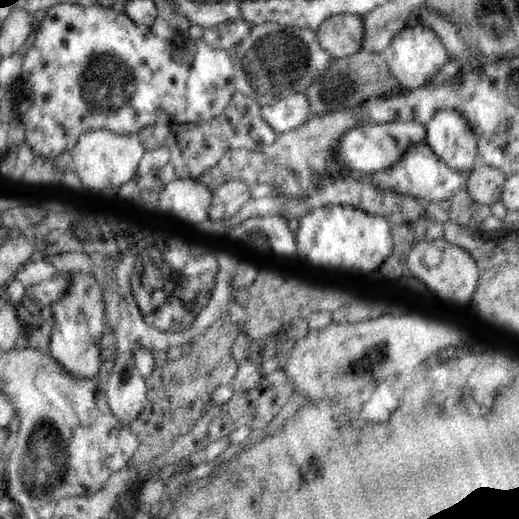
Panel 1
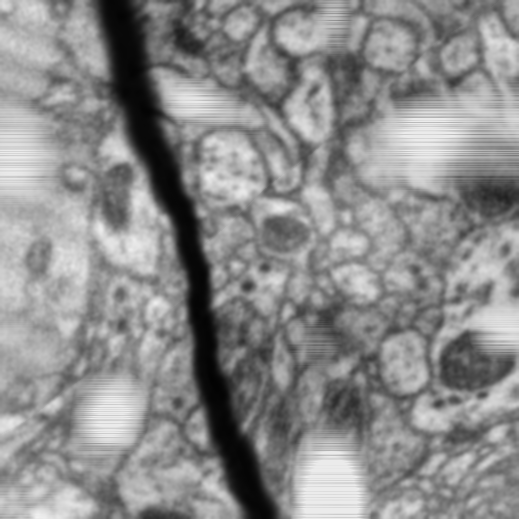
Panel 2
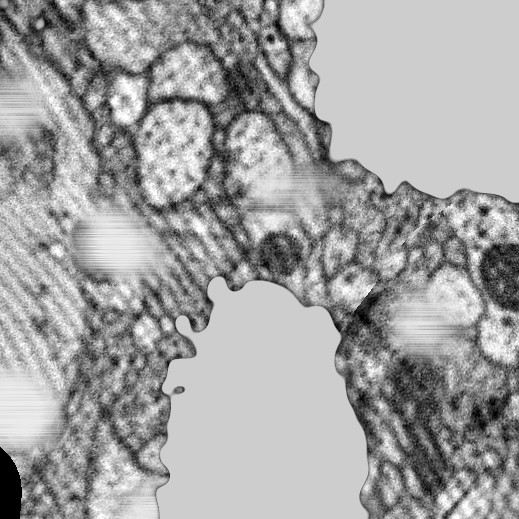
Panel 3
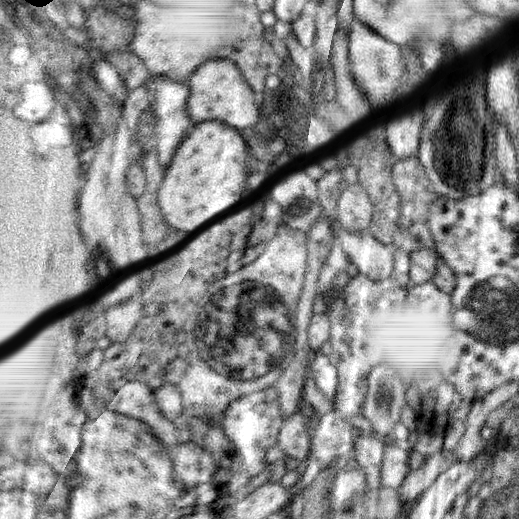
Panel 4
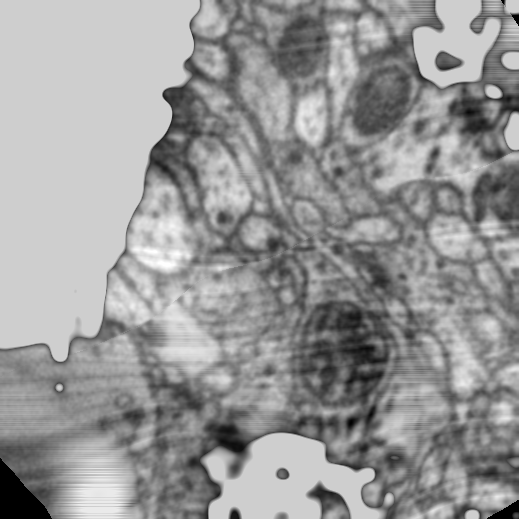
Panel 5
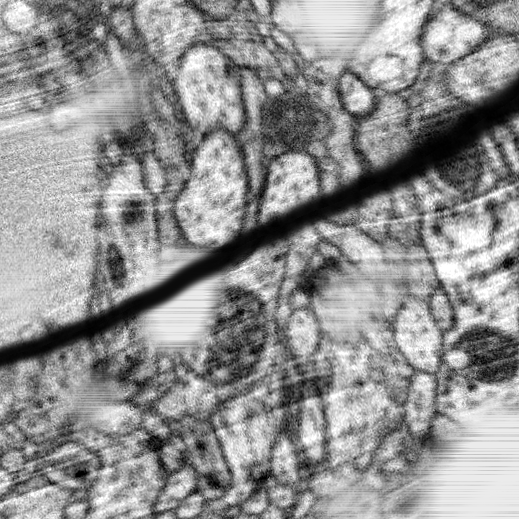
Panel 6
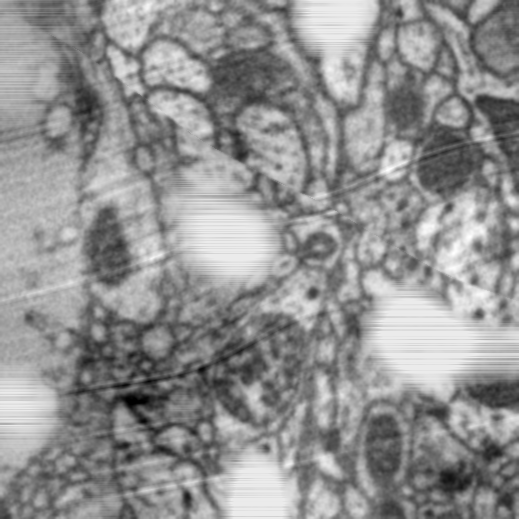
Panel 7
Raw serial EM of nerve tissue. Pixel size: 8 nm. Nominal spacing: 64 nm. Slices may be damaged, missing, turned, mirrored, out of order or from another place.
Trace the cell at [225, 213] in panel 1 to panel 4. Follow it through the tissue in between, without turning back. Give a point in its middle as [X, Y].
[354, 208]

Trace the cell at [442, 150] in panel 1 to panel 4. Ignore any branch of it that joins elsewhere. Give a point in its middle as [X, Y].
[396, 4]

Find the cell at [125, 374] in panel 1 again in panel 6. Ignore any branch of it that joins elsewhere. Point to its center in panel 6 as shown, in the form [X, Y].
[113, 417]

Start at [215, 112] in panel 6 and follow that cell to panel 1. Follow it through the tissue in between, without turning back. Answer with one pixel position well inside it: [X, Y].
[451, 273]

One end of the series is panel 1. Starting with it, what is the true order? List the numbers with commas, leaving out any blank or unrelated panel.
1, 2, 3, 7, 4, 5, 6

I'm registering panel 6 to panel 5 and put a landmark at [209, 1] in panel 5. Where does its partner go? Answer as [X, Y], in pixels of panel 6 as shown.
[396, 60]

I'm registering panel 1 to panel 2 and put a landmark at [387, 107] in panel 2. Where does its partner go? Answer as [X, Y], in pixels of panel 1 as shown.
[349, 118]

